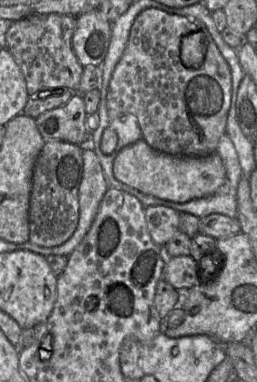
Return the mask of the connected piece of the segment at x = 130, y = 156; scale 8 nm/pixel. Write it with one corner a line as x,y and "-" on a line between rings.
143,138
117,154
113,172
119,181
142,193
176,203
210,196
226,183
225,166
216,152
199,157
173,156
152,149

